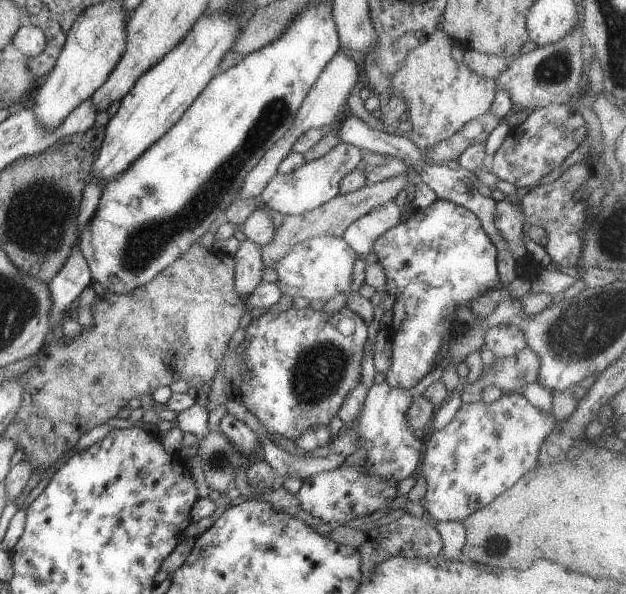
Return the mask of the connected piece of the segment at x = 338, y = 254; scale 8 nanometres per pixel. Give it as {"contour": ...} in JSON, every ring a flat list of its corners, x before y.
{"contour":[[318,236,297,243,289,253,279,259,273,269,277,274,275,285,281,293,293,299,305,298,312,303,315,300,329,301,343,294,346,296,346,306,350,311,364,318,368,325,373,319,374,308,370,300,364,299,358,293,352,292,354,263,358,255,342,237]]}

